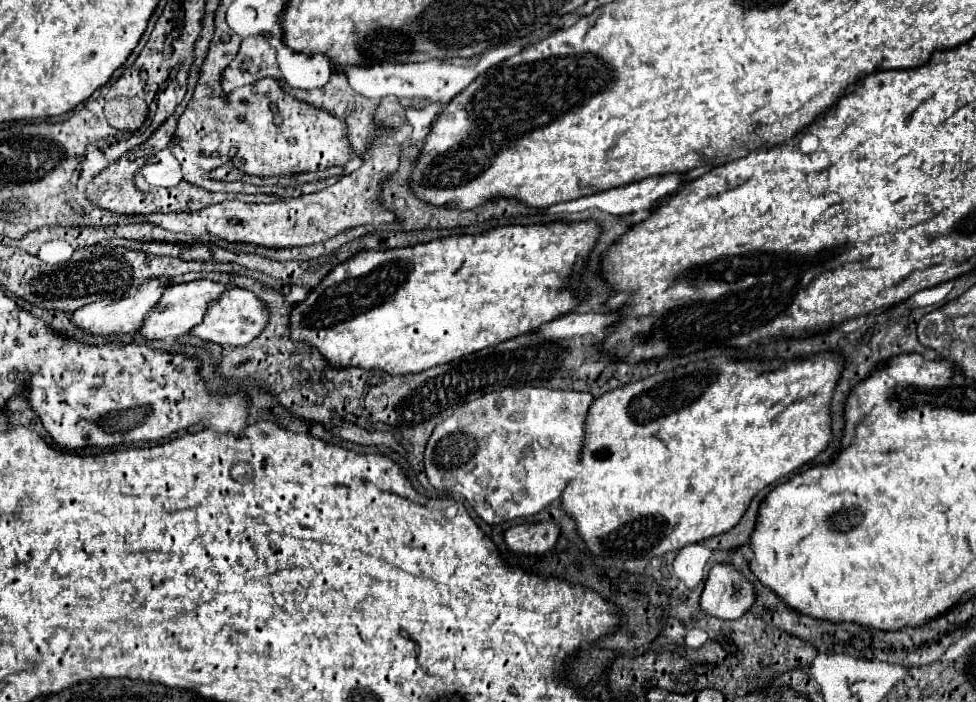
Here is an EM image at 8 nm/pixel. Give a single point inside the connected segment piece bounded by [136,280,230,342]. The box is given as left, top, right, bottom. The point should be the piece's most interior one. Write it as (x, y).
(182, 307)

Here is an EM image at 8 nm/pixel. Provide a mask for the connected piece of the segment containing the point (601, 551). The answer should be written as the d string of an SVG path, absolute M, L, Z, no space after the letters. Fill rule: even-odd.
M818 354L804 360L790 360L790 362L732 362L726 356L694 362L672 372L654 374L640 382L628 384L624 388L616 388L606 392L604 396L596 398L588 410L586 426L584 426L584 444L580 454L580 472L572 478L564 492L562 492L562 508L564 512L576 522L578 536L590 548L590 552L598 558L620 558L620 560L634 560L634 558L654 558L664 556L672 550L682 550L688 544L702 542L706 538L718 536L734 528L742 514L746 512L750 500L768 484L776 482L778 478L790 474L792 470L800 468L808 460L816 458L830 442L830 416L828 406L834 392L834 386L840 378L842 360L836 354Z

